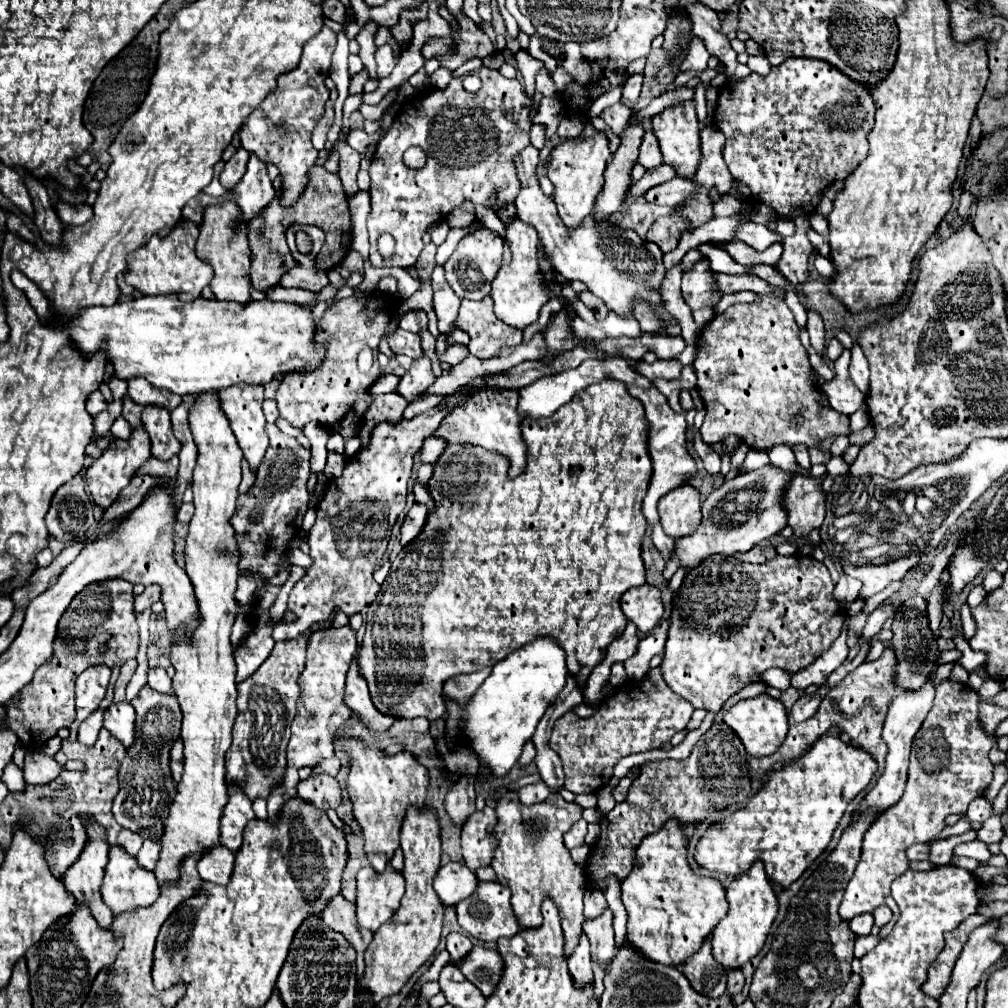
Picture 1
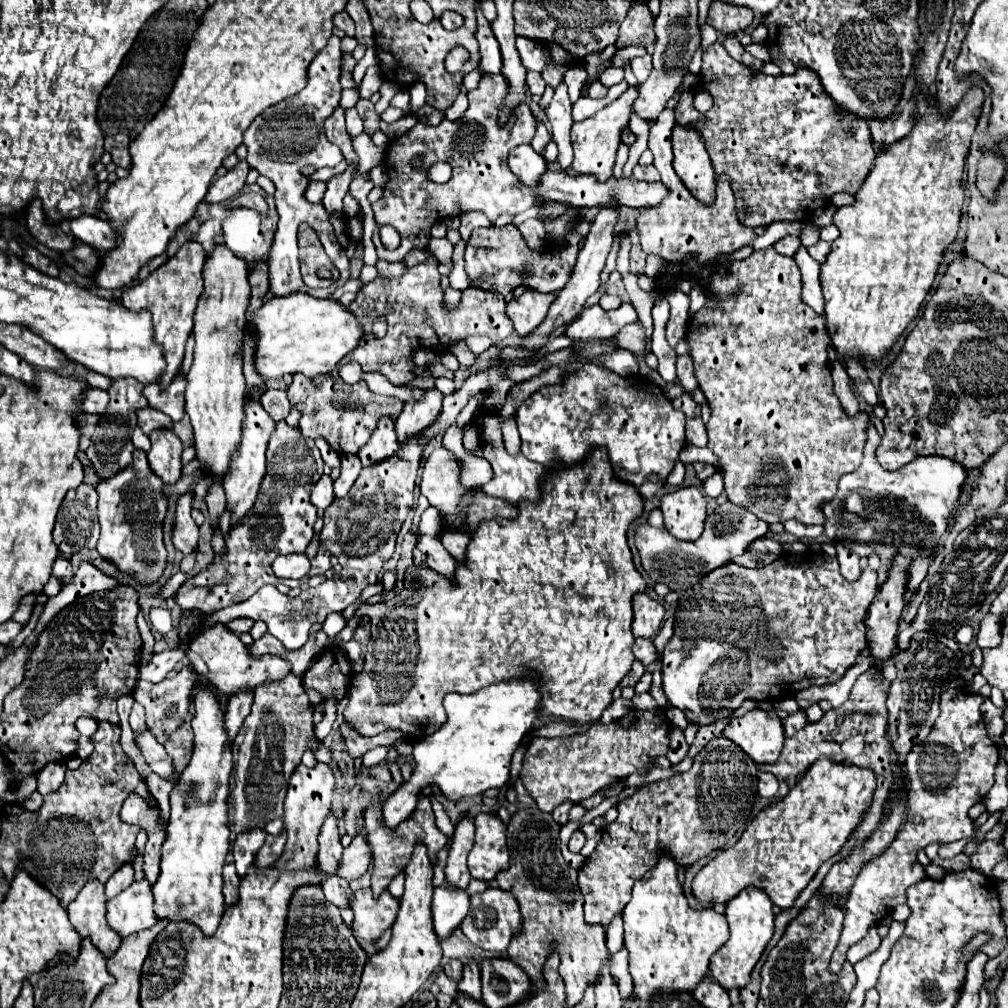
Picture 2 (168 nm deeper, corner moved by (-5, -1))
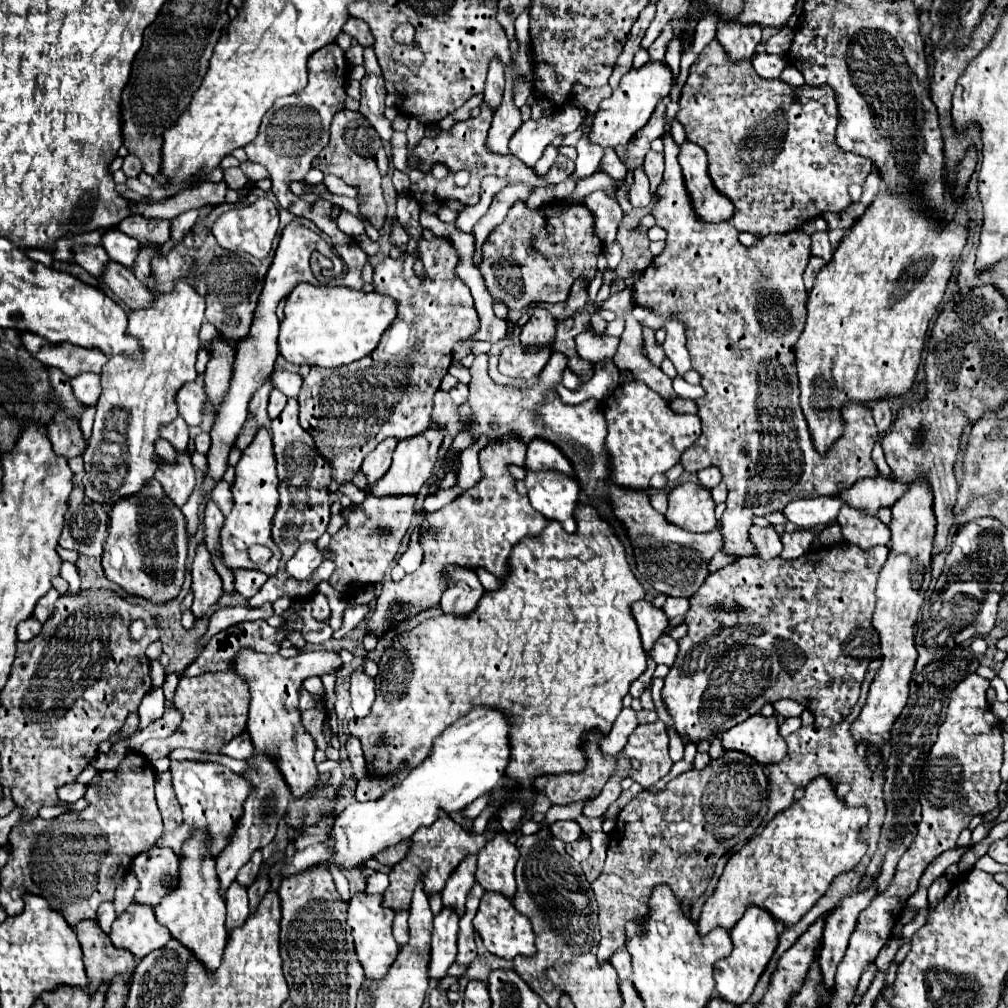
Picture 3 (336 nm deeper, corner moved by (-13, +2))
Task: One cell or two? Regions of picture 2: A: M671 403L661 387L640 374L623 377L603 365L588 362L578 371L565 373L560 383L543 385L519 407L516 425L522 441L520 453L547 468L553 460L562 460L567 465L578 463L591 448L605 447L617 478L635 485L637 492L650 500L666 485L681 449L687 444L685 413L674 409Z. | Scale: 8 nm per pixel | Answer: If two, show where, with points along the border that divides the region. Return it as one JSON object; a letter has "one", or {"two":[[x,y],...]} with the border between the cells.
{"A":"one"}

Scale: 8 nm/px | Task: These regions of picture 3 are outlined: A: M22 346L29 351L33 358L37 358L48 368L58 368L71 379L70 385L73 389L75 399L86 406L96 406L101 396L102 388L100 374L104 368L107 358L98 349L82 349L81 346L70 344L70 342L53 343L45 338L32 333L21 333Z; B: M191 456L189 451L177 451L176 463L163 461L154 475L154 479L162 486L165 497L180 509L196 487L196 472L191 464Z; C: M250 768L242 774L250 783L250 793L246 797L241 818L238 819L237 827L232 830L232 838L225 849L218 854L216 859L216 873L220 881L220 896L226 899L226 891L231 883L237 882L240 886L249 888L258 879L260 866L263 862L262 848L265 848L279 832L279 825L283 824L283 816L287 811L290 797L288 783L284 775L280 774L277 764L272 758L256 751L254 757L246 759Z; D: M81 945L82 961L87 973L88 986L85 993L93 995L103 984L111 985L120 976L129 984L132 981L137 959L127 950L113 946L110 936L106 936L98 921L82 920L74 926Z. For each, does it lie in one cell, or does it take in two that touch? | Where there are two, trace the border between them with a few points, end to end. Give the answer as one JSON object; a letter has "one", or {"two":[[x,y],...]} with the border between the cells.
{"A":{"two":[[99,375],[93,372],[83,372],[71,379]]},"B":"one","C":{"two":[[260,850],[257,849],[238,870],[235,876],[236,881]]},"D":"one"}

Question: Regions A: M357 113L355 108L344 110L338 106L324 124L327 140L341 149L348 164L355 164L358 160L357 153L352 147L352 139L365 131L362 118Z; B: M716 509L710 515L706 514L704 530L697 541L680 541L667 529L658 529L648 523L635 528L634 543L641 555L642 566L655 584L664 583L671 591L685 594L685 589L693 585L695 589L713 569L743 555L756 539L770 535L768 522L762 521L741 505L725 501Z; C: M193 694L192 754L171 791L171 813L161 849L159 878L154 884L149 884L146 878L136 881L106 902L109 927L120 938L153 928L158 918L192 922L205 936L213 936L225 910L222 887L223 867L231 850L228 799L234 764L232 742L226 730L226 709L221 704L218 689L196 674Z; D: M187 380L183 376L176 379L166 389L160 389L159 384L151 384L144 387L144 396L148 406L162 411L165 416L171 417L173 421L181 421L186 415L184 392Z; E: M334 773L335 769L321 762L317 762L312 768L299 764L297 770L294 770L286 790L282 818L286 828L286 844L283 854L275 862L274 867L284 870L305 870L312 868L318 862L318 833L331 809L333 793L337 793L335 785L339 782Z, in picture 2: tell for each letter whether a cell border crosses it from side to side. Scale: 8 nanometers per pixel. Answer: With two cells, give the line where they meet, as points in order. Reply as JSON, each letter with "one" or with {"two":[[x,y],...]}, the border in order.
{"A":{"two":[[345,110],[345,129],[351,139]]},"B":"one","C":{"two":[[153,884],[153,911],[157,918]]},"D":"one","E":"one"}

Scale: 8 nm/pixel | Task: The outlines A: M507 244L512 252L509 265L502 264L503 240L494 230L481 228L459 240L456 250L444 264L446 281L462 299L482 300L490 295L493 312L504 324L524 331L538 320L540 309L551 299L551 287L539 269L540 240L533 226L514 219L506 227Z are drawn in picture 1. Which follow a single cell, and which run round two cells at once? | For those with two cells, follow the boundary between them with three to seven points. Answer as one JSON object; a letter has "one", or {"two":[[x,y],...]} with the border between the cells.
{"A":{"two":[[502,264],[491,282],[490,294]]}}

